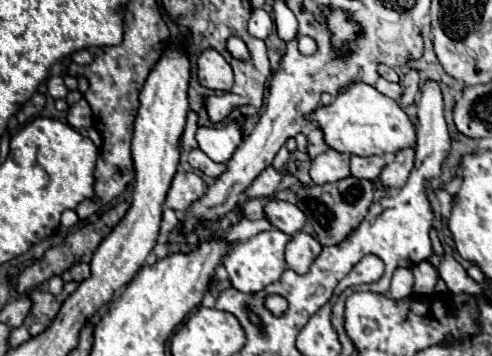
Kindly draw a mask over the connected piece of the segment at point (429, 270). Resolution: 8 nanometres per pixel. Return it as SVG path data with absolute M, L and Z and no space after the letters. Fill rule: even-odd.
M421 261L417 267L413 267L413 275L415 275L413 293L431 295L435 291L435 285L437 285L437 269L435 269L435 265L431 265L429 261Z

